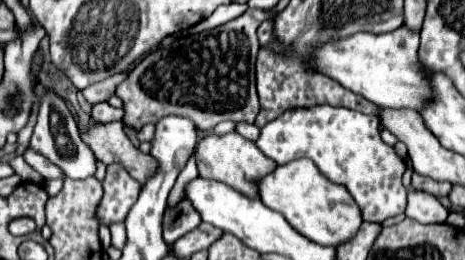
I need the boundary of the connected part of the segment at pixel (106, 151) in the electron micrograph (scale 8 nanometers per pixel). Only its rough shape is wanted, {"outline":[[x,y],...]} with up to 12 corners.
{"outline":[[95,123],[81,139],[107,165],[145,183],[157,163],[133,147],[123,123]]}

